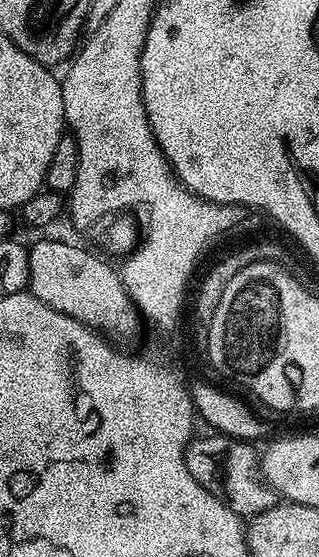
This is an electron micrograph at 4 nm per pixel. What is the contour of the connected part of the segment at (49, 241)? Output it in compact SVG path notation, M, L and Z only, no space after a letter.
M42 238L35 246L31 245L29 251L28 290L41 302L48 304L48 308L64 316L72 316L72 320L101 332L115 343L137 336L138 329L144 326L144 320L124 288L121 273L115 267L113 270L101 253L93 254L82 246L61 242L58 238Z

